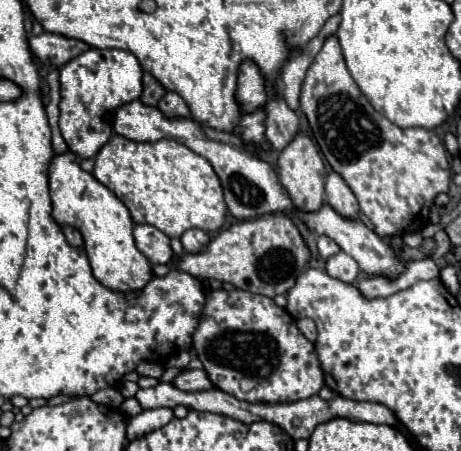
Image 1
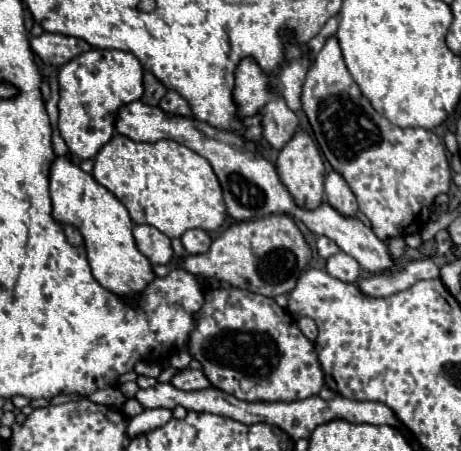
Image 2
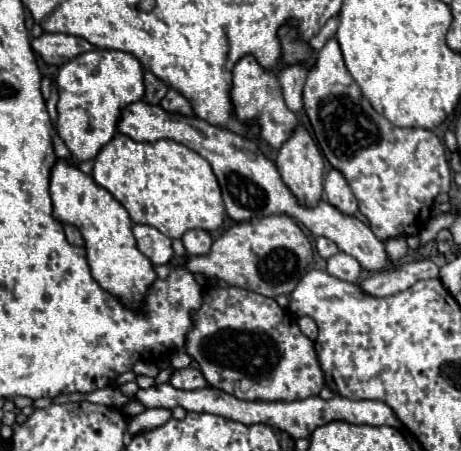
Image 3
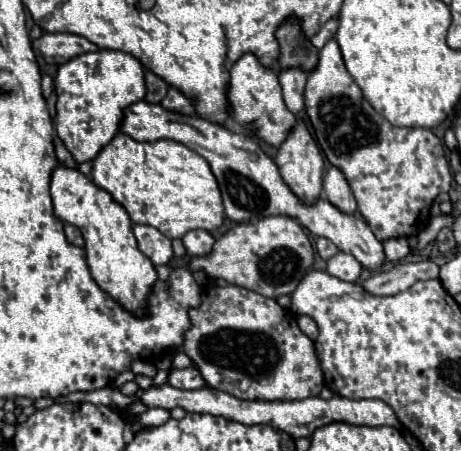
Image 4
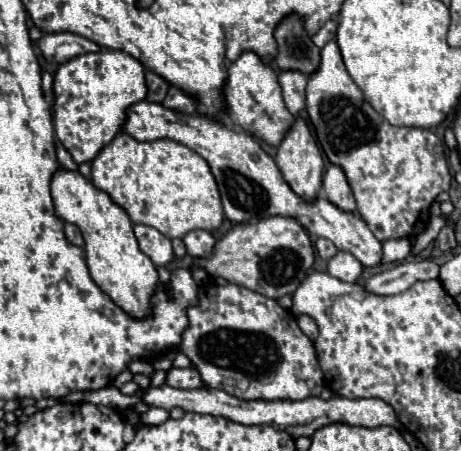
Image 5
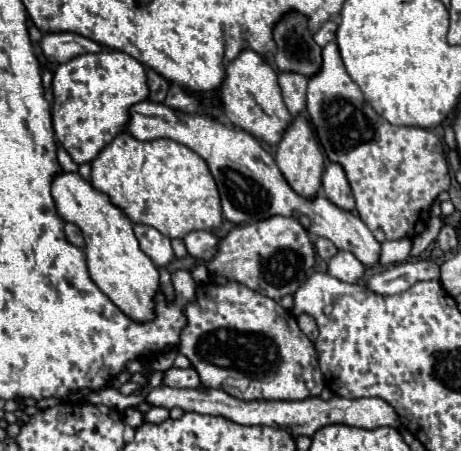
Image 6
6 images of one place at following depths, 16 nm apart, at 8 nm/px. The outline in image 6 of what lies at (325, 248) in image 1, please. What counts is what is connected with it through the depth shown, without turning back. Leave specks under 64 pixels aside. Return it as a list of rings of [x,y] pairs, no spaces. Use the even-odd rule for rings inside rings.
[[[318,238],[316,240],[316,250],[318,250],[318,256],[322,260],[330,260],[338,252],[338,248],[328,238]]]

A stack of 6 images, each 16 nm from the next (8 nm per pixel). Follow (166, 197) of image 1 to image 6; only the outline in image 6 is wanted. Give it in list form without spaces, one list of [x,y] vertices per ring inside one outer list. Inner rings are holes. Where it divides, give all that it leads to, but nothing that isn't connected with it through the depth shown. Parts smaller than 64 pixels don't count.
[[[120,132],[92,162],[92,184],[110,196],[134,224],[146,224],[156,228],[168,238],[184,238],[192,230],[214,230],[222,224],[222,206],[216,182],[210,174],[208,164],[184,144],[174,140],[152,140],[140,142],[128,132]]]

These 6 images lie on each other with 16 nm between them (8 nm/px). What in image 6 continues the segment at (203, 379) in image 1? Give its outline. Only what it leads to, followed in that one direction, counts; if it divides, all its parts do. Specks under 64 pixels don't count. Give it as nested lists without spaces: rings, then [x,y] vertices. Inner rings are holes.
[[[170,368],[164,374],[164,384],[172,386],[172,388],[198,388],[200,386],[200,376],[194,368]]]

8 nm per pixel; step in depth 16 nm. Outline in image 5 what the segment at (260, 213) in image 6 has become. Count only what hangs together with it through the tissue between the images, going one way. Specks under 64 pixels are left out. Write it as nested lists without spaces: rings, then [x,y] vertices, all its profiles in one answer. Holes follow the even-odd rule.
[[[144,100],[136,102],[136,104],[132,104],[128,108],[122,130],[126,134],[130,134],[138,142],[152,142],[152,140],[160,140],[160,138],[170,138],[170,140],[176,140],[176,142],[188,146],[196,154],[200,154],[208,162],[208,166],[210,166],[210,170],[212,170],[212,174],[214,174],[214,178],[218,182],[218,188],[220,188],[220,194],[222,194],[222,204],[224,204],[224,214],[226,214],[228,220],[232,220],[236,224],[240,224],[240,222],[250,224],[250,222],[256,222],[256,220],[262,220],[262,218],[268,218],[268,216],[276,216],[276,214],[290,216],[290,218],[296,218],[306,230],[310,230],[310,234],[328,238],[328,240],[332,240],[336,244],[338,250],[350,252],[364,268],[376,268],[376,266],[382,264],[382,242],[378,242],[374,238],[374,234],[370,232],[370,228],[366,226],[366,222],[362,218],[358,218],[354,214],[348,214],[348,212],[342,212],[340,208],[336,208],[326,198],[318,198],[312,204],[308,204],[302,198],[298,198],[290,190],[290,186],[284,182],[276,162],[260,148],[260,144],[250,134],[234,132],[228,126],[224,126],[220,122],[214,122],[214,120],[208,120],[208,118],[204,118],[200,114],[188,116],[188,114],[168,110],[162,104],[152,104],[152,102],[144,102]]]

